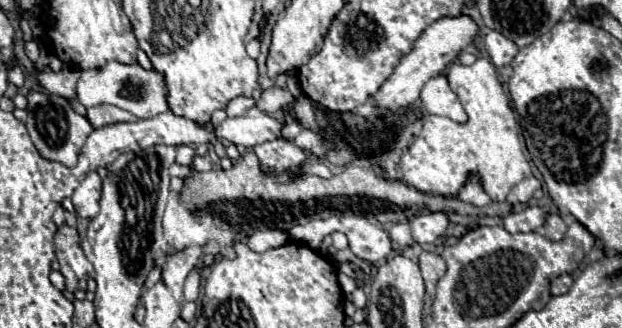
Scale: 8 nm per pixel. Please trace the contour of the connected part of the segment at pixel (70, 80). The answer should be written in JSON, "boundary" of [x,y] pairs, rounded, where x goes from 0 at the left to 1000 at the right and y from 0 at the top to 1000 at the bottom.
{"boundary":[[[105,195],[98,207],[98,220],[69,220],[69,213],[56,207],[56,238],[76,280],[92,287],[92,293],[108,293],[108,305],[114,305],[114,323],[121,329],[121,341],[137,354],[137,323],[117,305],[117,274],[127,244],[127,226],[130,226],[130,213],[124,213],[111,195]]]}

